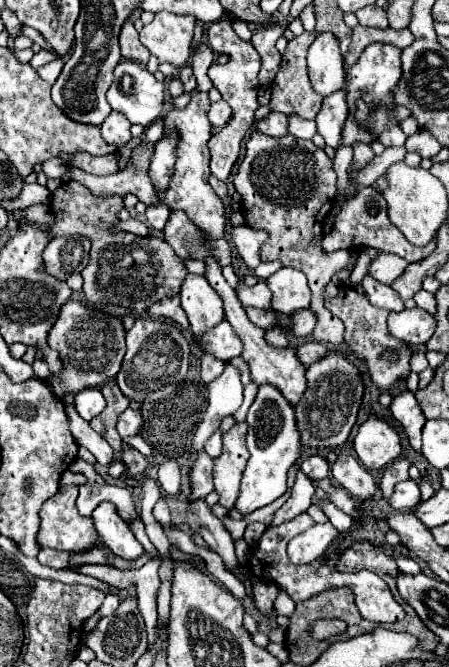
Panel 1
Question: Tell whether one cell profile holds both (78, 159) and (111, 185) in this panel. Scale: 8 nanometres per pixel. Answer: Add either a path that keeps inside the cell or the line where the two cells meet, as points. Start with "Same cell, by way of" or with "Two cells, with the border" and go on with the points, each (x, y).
Two cells, with the border (70, 166), (82, 169), (96, 176), (114, 175), (121, 169)

